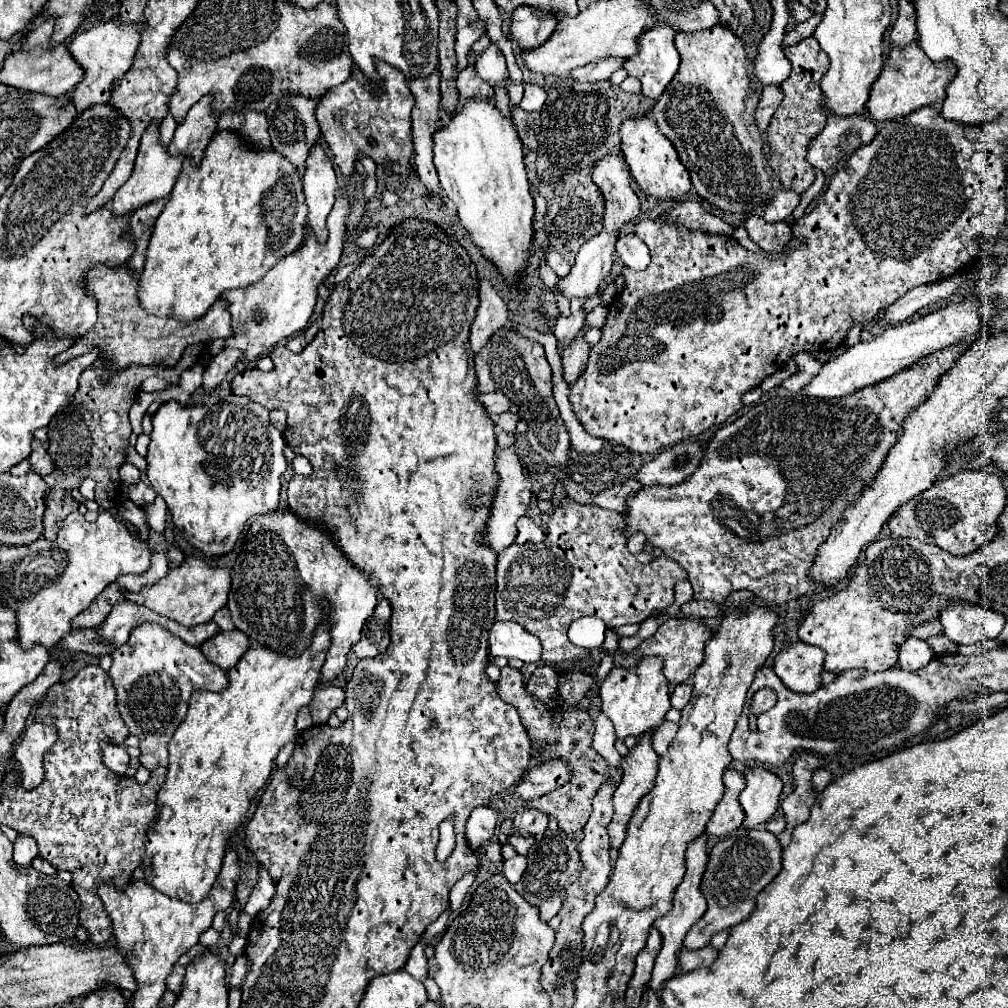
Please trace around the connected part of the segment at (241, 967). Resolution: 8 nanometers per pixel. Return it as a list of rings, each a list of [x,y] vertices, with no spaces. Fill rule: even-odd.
[[[248,956],[236,958],[236,962],[234,962],[234,966],[232,966],[232,980],[230,980],[232,986],[240,986],[240,984],[242,984],[242,980],[244,980],[244,976],[246,976],[246,972],[248,972],[248,964],[250,964]]]

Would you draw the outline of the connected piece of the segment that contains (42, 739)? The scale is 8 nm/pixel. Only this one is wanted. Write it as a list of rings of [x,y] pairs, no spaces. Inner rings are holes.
[[[34,722],[28,726],[28,730],[22,734],[22,738],[16,744],[16,760],[20,762],[24,770],[24,788],[31,790],[38,786],[44,775],[43,756],[46,750],[52,748],[56,742],[56,728],[48,724]]]

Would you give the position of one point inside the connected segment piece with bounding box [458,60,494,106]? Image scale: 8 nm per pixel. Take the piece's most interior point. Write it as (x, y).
(470, 85)

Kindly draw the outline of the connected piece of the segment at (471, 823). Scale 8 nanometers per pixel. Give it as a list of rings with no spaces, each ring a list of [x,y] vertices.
[[[480,806],[480,808],[472,810],[472,814],[470,814],[468,822],[466,822],[468,848],[480,850],[486,842],[490,842],[494,832],[496,832],[494,830],[496,820],[498,820],[498,812],[492,810],[490,806]]]

